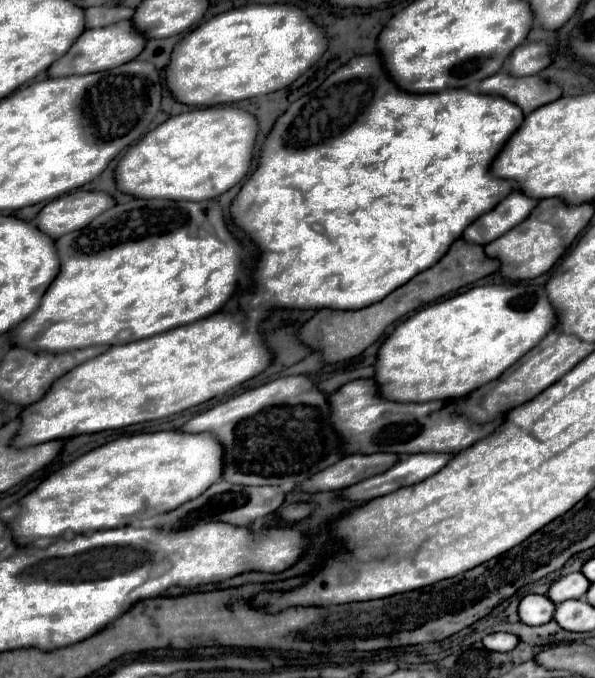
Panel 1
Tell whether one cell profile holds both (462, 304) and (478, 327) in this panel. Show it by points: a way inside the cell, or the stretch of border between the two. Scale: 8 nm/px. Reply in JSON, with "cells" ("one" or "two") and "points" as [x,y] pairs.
{"cells":"one","points":[[471,305]]}

